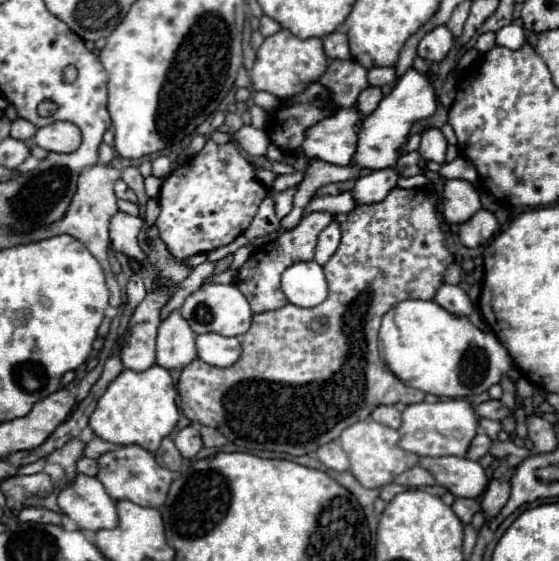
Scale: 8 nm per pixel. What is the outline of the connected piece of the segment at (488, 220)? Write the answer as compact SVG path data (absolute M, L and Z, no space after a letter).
M480 210L478 214L474 214L470 222L460 226L460 242L468 248L476 248L492 240L498 230L500 230L500 224L496 220L496 214L488 210Z

